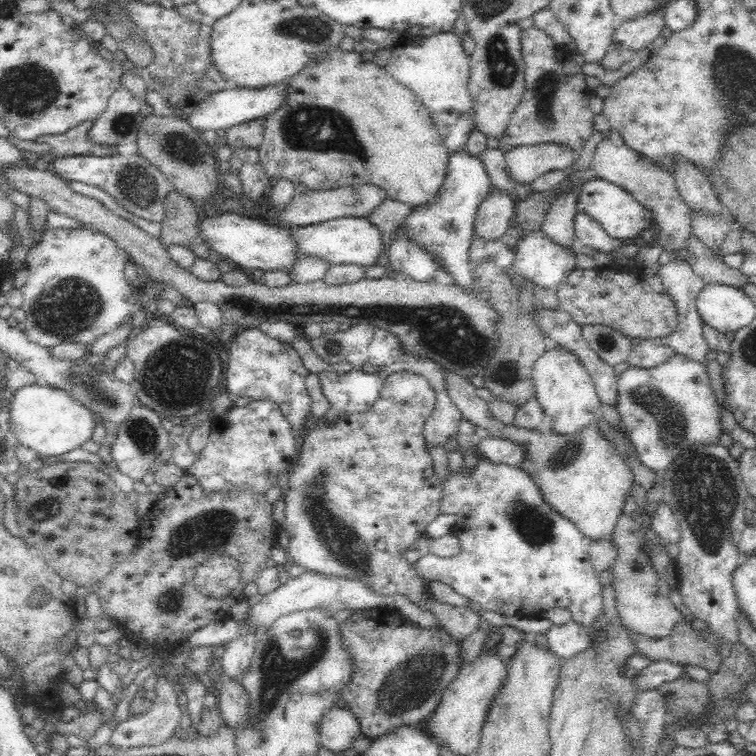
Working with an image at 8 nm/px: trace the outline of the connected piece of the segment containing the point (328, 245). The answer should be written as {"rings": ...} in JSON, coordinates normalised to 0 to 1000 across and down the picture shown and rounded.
{"rings":[[[450,288],[407,299],[381,300],[394,341],[421,340],[438,351],[476,351],[488,353],[505,333],[505,312],[484,288]]]}

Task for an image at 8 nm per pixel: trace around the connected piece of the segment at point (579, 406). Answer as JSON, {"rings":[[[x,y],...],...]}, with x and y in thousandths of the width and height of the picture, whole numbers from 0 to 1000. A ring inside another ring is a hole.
{"rings":[[[735,458],[717,467],[705,487],[706,524],[721,550],[730,557],[728,571],[737,577],[757,577],[798,552],[788,512],[767,475],[751,462]]]}

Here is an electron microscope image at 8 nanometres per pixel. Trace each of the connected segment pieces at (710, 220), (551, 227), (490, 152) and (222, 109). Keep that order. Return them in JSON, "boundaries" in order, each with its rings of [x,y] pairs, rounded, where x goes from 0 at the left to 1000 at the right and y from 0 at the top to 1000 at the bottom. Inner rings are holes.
{"boundaries":[[[[917,283],[915,304],[927,319],[933,323],[944,340],[952,343],[960,336],[954,335],[954,325],[959,316],[959,310],[966,306],[974,296],[968,287],[942,287],[937,283]]],[[[754,253],[741,258],[728,272],[716,306],[733,321],[749,329],[765,332],[766,324],[759,310],[759,286],[763,283],[765,270],[762,267],[766,254]]],[[[643,197],[635,206],[635,213],[640,218],[640,225],[646,229],[646,235],[651,245],[663,249],[665,253],[683,257],[684,263],[696,262],[698,257],[709,254],[704,251],[704,245],[683,245],[672,229],[669,229],[669,213],[667,202],[659,197]]],[[[378,110],[357,112],[333,119],[315,115],[290,119],[274,127],[267,135],[262,135],[261,139],[257,139],[246,159],[254,171],[263,176],[267,176],[270,172],[283,172],[292,180],[299,172],[313,164],[328,161],[333,157],[345,157],[370,143],[370,138],[378,130],[378,112]]]]}

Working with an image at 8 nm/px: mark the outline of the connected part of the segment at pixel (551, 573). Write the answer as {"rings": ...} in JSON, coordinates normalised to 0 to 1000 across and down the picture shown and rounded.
{"rings":[[[631,604],[632,616],[627,619],[624,627],[619,624],[607,624],[606,627],[593,627],[590,638],[583,640],[585,661],[582,680],[602,680],[604,683],[606,712],[610,724],[608,733],[598,739],[560,739],[546,745],[553,761],[558,765],[565,765],[569,769],[582,769],[593,772],[606,786],[618,791],[622,796],[632,800],[635,804],[646,810],[656,810],[665,815],[716,815],[721,807],[741,803],[754,808],[755,817],[765,827],[770,827],[778,832],[778,836],[784,836],[790,820],[796,815],[796,774],[791,771],[791,761],[780,745],[779,726],[782,716],[778,712],[771,712],[771,706],[765,702],[759,692],[743,684],[738,676],[728,672],[722,663],[717,660],[713,646],[708,643],[705,632],[697,630],[693,622],[685,618],[675,618],[669,614],[651,614],[646,607]]]}

